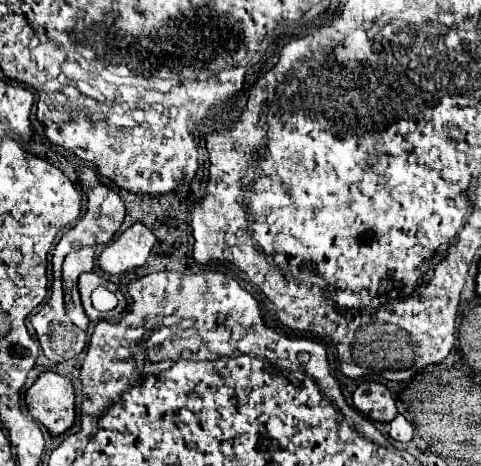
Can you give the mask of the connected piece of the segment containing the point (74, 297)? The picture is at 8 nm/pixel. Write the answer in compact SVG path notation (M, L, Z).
M82 247L72 251L62 265L62 281L64 281L64 303L66 311L76 327L82 331L88 329L90 321L82 309L80 295L78 295L78 275L84 271L94 269L94 249L92 247Z

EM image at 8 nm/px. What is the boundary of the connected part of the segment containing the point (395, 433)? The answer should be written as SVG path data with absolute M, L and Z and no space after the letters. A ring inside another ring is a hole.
M398 415L398 417L394 417L394 421L390 421L390 437L394 441L406 443L414 437L414 427L402 415Z

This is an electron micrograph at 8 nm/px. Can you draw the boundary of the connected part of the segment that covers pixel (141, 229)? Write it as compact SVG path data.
M134 223L116 241L106 245L106 249L98 257L98 263L104 273L110 275L126 273L146 263L154 243L156 243L154 233L142 223Z

